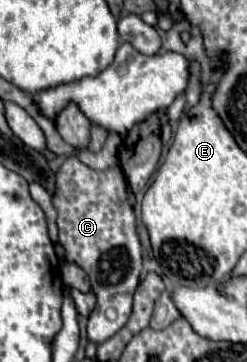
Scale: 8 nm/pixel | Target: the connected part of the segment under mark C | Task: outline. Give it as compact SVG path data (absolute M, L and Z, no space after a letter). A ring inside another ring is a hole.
M68 158L58 172L56 186L58 240L66 250L66 260L84 268L90 278L92 292L96 294L96 310L88 318L88 340L102 344L128 322L132 312L132 294L142 270L136 218L118 168L94 172L78 158Z

